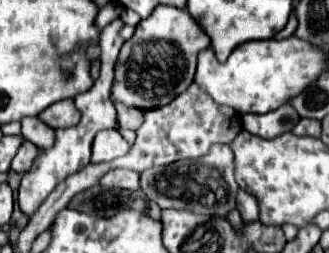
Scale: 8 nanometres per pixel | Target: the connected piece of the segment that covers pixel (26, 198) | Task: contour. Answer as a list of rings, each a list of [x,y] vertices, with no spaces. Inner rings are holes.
[[[115,19],[113,23],[109,23],[103,31],[101,31],[101,75],[95,81],[95,85],[77,95],[75,97],[75,105],[81,111],[81,121],[75,127],[69,129],[57,129],[57,139],[55,145],[51,149],[41,149],[35,163],[31,165],[31,169],[27,173],[23,173],[21,185],[19,185],[19,193],[17,193],[17,203],[21,207],[21,211],[31,217],[37,209],[39,203],[43,203],[49,193],[71,173],[77,173],[81,169],[85,169],[89,165],[91,159],[91,143],[95,139],[95,135],[103,129],[115,129],[117,125],[117,113],[111,101],[111,85],[113,85],[113,75],[115,75],[115,63],[117,63],[117,55],[119,49],[123,45],[123,39],[119,37],[119,29],[123,27],[123,23],[119,19]]]

